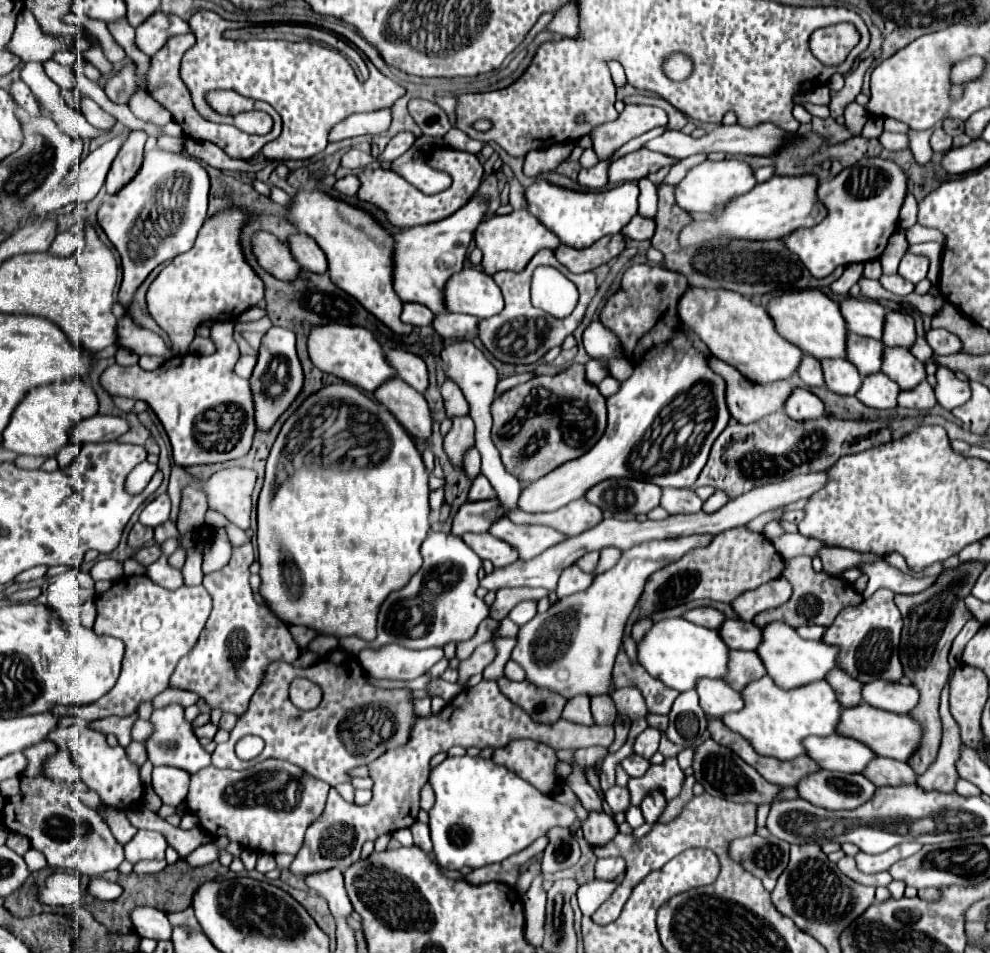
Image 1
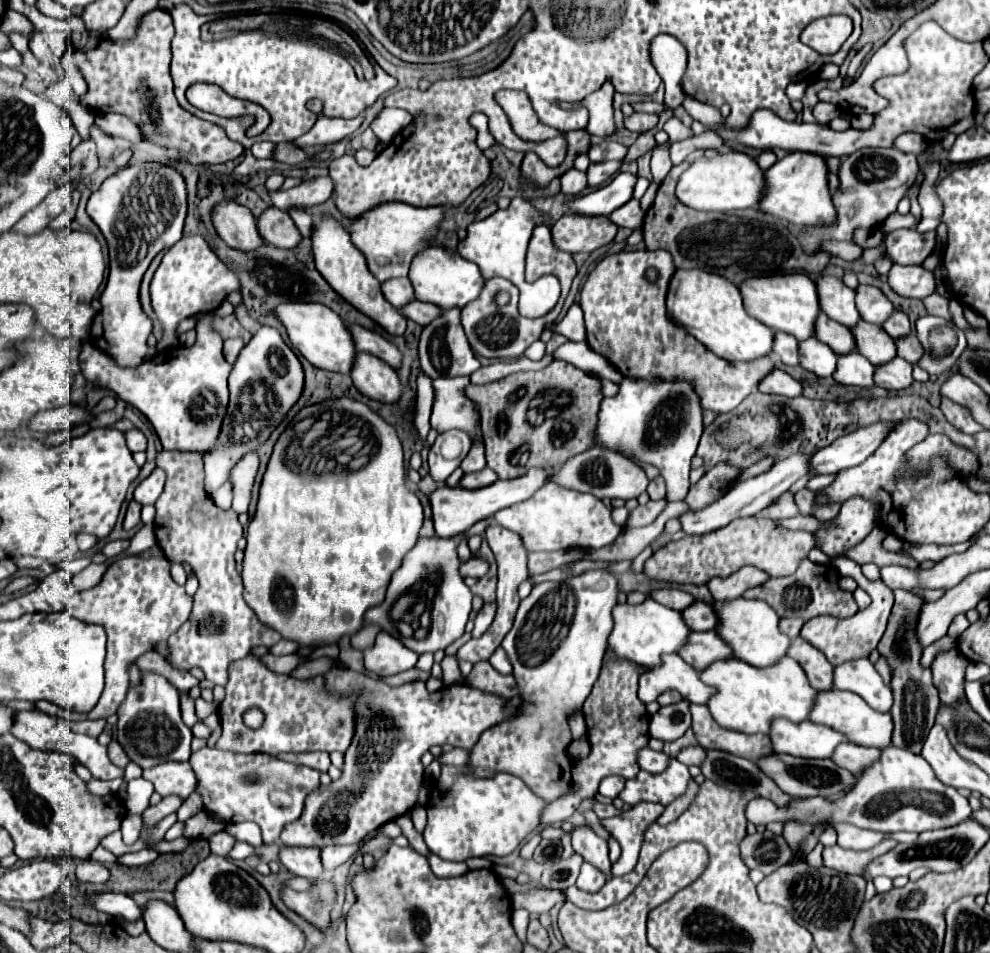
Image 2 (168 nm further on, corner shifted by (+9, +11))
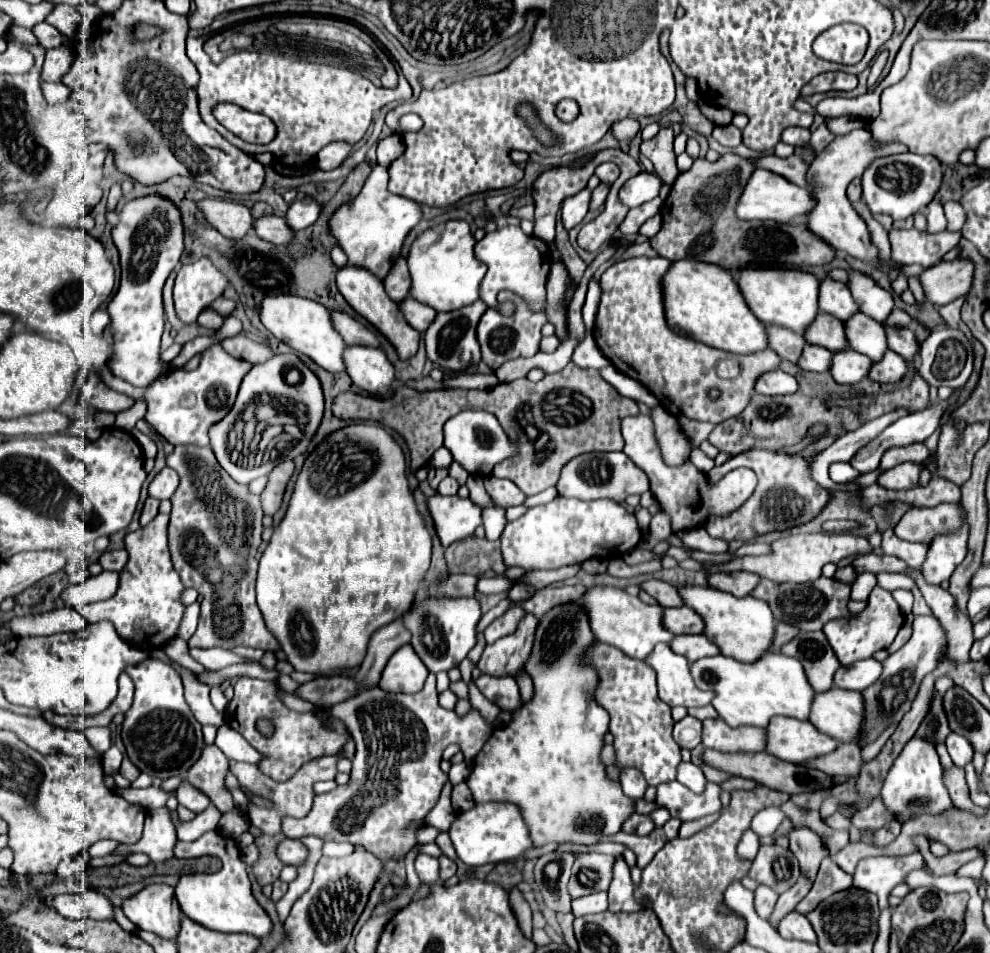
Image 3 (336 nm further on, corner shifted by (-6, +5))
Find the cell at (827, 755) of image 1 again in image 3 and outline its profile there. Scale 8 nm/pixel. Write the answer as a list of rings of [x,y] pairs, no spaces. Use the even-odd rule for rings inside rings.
[[[775,716],[775,720],[771,720],[767,736],[771,736],[771,740],[767,740],[767,752],[793,764],[825,756],[839,746],[835,738],[819,732],[811,722],[785,716]]]

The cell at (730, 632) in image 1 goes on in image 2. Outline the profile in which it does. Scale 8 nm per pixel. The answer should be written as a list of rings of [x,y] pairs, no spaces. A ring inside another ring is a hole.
[[[696,600],[692,606],[688,606],[688,610],[682,610],[680,614],[684,622],[688,622],[690,630],[714,630],[716,626],[716,614],[706,602]]]

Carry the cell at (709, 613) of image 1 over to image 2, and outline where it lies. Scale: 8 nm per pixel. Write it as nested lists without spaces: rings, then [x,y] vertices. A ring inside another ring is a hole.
[[[658,588],[658,590],[652,590],[650,592],[650,598],[656,600],[658,604],[666,606],[666,608],[672,608],[672,610],[684,610],[688,608],[694,598],[688,594],[688,592],[682,592],[682,590],[676,590],[676,588]]]

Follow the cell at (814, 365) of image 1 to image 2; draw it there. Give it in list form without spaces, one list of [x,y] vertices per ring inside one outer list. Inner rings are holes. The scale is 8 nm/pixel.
[[[774,332],[774,348],[772,348],[780,360],[788,366],[798,364],[798,340],[784,332]]]

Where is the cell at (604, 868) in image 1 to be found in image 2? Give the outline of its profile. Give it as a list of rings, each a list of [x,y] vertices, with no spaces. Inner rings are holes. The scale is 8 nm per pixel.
[[[588,862],[582,864],[580,876],[578,876],[578,880],[576,880],[576,886],[578,886],[580,890],[592,894],[592,892],[600,890],[600,888],[604,886],[604,882],[606,882],[606,878],[604,878],[604,874],[602,874],[600,870],[596,870],[596,868],[594,868],[592,864],[588,864]]]

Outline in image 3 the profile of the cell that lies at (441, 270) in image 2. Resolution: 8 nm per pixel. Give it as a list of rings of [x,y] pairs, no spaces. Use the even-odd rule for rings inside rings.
[[[451,220],[423,232],[413,242],[407,256],[411,280],[415,284],[415,288],[411,288],[411,296],[437,312],[459,310],[479,300],[479,286],[485,278],[487,266],[473,256],[473,246],[475,238],[471,236],[469,224],[463,220]]]

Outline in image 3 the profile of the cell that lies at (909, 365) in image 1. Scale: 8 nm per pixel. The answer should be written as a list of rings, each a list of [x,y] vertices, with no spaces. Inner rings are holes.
[[[859,312],[853,316],[853,320],[847,320],[845,328],[847,328],[849,346],[855,352],[869,356],[873,362],[883,360],[889,346],[887,346],[887,334],[881,322],[875,322],[869,316]]]

